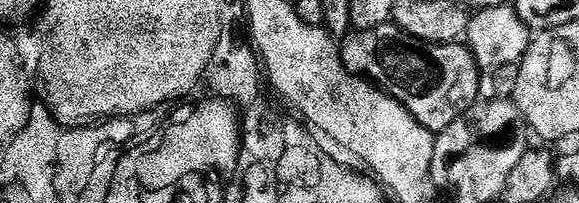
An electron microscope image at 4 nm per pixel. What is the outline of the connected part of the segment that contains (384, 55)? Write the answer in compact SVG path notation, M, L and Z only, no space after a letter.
M393 22L382 24L373 30L364 32L352 31L342 41L341 55L343 64L352 76L364 77L374 82L428 131L438 134L445 131L457 118L461 118L480 99L479 76L481 70L475 63L475 56L462 43L426 44L423 40L415 40L407 32L402 32Z

